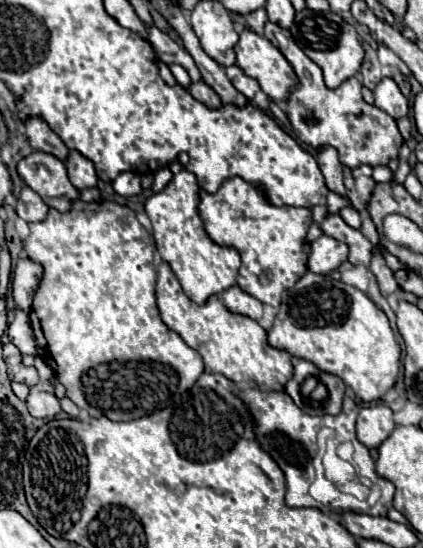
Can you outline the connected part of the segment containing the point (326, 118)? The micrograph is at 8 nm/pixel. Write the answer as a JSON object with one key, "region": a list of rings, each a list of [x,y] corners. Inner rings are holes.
{"region":[[[266,22],[264,36],[286,56],[286,60],[292,64],[294,72],[300,78],[300,88],[296,88],[286,102],[288,120],[298,132],[300,140],[304,140],[316,150],[322,146],[334,146],[340,154],[340,162],[348,168],[356,168],[360,164],[380,166],[388,164],[390,158],[398,158],[398,150],[404,144],[404,138],[398,132],[396,120],[362,98],[362,84],[358,78],[348,78],[342,86],[330,90],[322,80],[322,70],[298,48],[286,28],[278,28],[276,24]],[[278,34],[286,36],[286,48],[282,48]]]}

